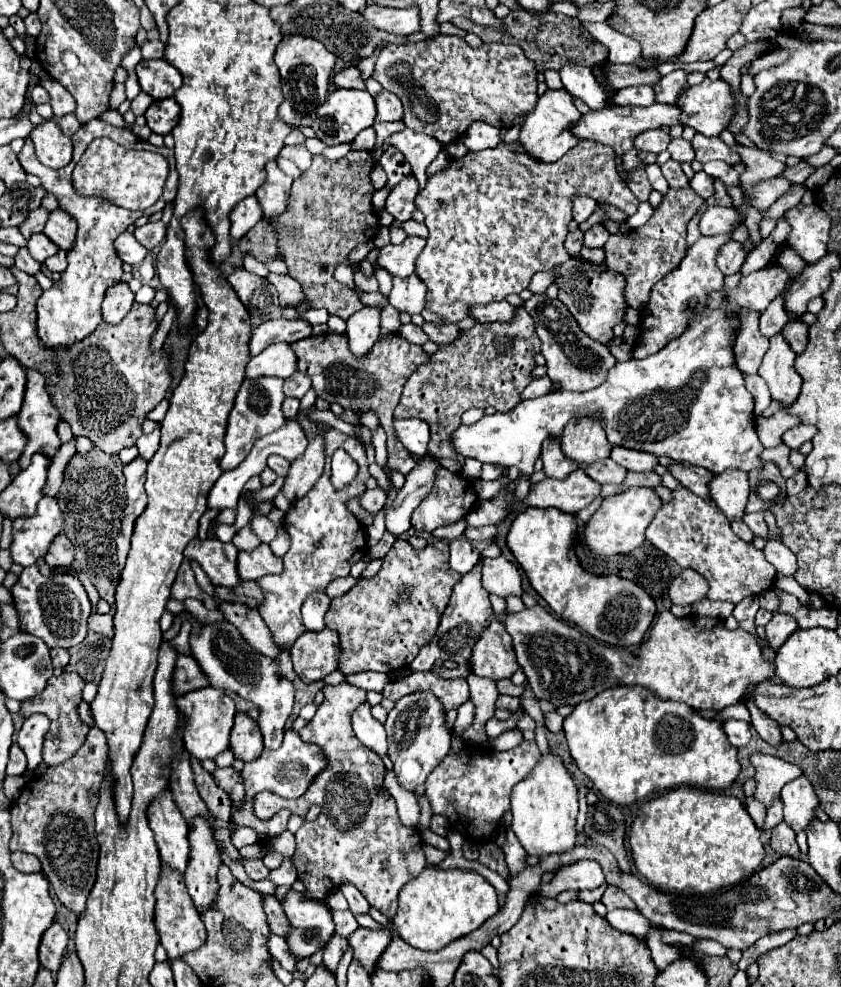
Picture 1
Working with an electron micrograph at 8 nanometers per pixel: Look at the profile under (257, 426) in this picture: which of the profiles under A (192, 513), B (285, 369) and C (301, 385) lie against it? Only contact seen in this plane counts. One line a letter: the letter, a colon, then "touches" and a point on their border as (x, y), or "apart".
A: touches (226, 428)
B: touches (265, 376)
C: touches (283, 389)

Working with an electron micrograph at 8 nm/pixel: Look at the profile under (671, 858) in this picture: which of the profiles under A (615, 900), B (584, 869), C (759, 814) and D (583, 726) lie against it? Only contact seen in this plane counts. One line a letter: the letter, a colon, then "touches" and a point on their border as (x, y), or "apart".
A: apart
B: apart
C: touches (751, 818)
D: touches (681, 786)

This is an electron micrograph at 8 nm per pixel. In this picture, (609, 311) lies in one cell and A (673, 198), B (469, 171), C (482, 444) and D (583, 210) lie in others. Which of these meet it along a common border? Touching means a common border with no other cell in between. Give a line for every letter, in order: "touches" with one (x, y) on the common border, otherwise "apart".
A: touches (624, 284)
B: touches (562, 263)
C: touches (625, 360)
D: apart

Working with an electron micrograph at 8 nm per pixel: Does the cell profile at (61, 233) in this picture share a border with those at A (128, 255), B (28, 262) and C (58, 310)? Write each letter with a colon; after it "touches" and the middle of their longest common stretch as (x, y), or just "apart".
A: apart
B: apart
C: touches (76, 224)

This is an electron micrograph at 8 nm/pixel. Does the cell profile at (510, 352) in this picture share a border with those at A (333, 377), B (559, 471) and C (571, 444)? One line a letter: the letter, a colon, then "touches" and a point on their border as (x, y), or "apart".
A: touches (405, 382)
B: apart
C: apart

